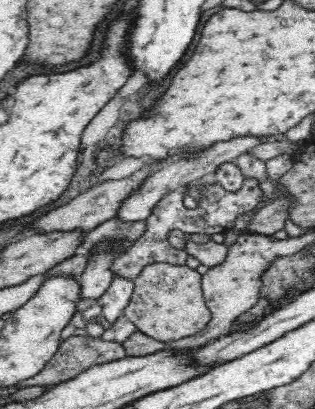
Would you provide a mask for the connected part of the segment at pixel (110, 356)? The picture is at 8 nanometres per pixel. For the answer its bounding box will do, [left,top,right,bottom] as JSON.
[17,335,127,389]

